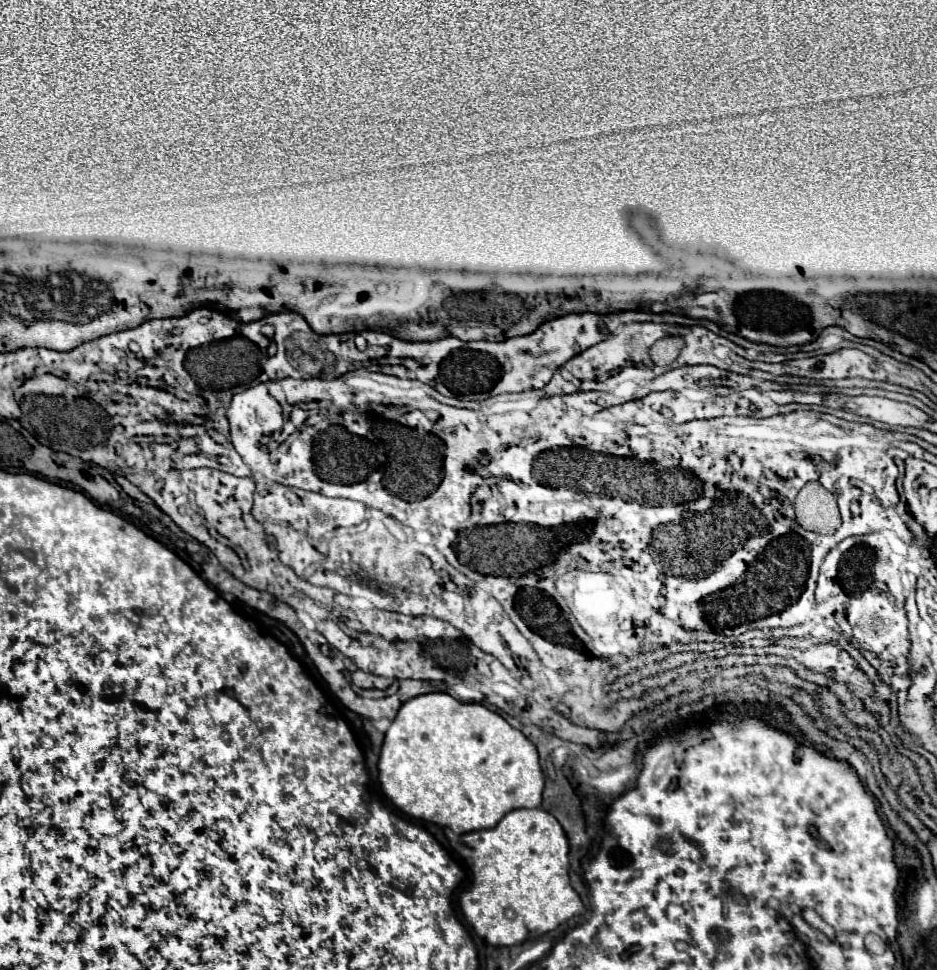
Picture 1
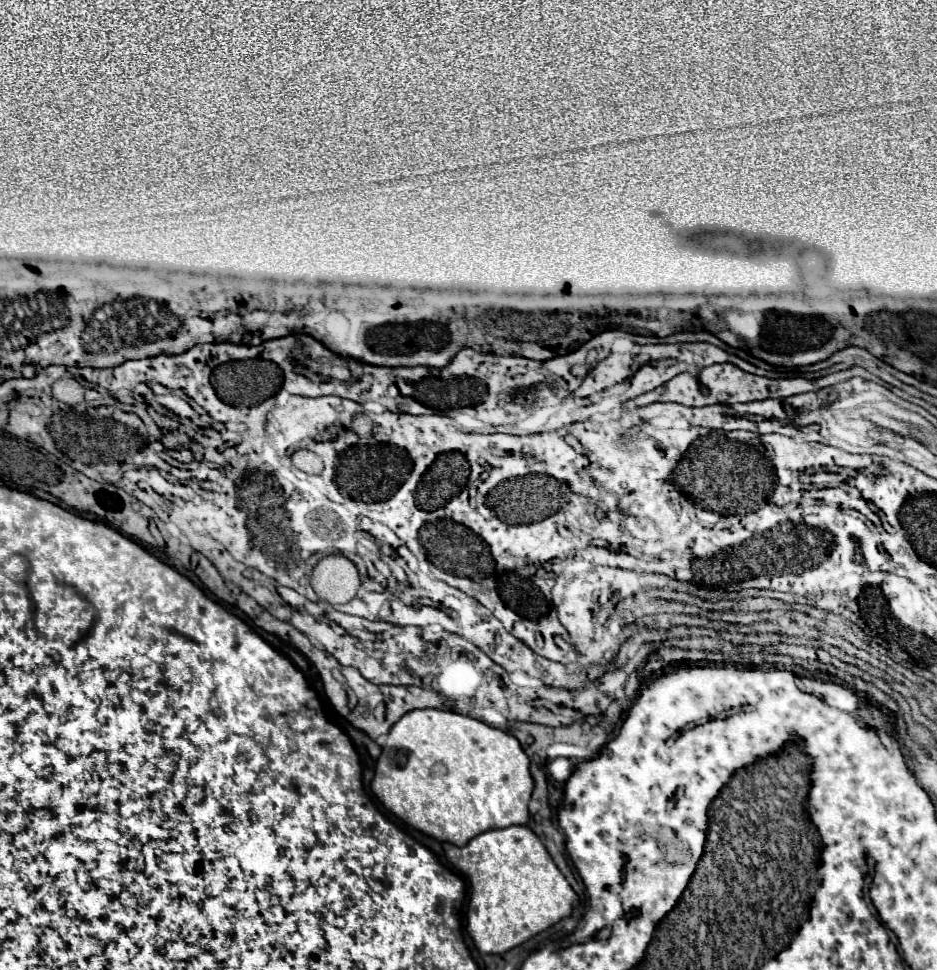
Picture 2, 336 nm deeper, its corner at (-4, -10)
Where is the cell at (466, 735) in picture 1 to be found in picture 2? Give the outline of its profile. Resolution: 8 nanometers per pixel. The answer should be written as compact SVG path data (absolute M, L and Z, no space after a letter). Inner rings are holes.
M417 709L403 715L391 727L383 755L377 759L371 791L393 815L413 829L437 841L463 847L467 841L489 829L525 825L529 821L527 805L533 791L533 779L529 775L529 759L513 735L453 711ZM401 751L407 753L405 765L395 763L395 755Z

